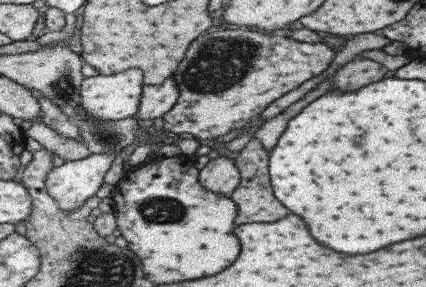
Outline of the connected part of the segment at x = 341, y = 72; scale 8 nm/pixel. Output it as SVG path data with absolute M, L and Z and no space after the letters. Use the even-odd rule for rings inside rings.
M352 60L350 64L344 64L334 74L334 86L340 88L340 92L362 88L364 84L382 80L386 76L386 68L372 62L372 60Z

